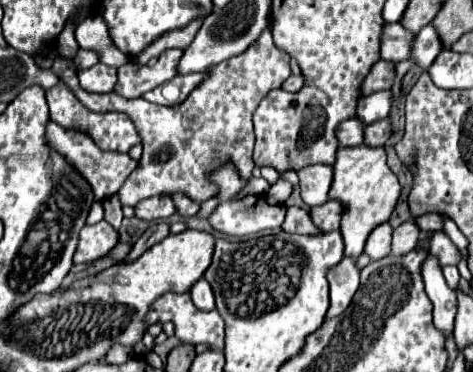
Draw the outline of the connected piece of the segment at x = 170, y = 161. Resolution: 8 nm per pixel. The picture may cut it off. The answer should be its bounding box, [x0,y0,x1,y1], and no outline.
[52,27,290,207]

